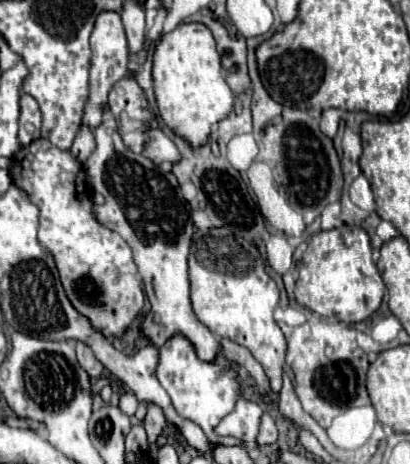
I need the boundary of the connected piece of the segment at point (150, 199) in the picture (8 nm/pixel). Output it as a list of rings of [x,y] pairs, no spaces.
[[[105,117],[95,129],[95,151],[83,163],[85,175],[95,191],[105,197],[103,205],[93,205],[95,219],[119,233],[133,249],[133,259],[143,279],[151,311],[141,323],[143,335],[161,347],[171,335],[183,333],[203,361],[219,355],[219,337],[213,335],[193,313],[189,301],[189,273],[187,255],[193,235],[191,209],[183,197],[179,197],[179,183],[173,173],[163,173],[151,159],[137,155],[123,143],[113,117]]]

